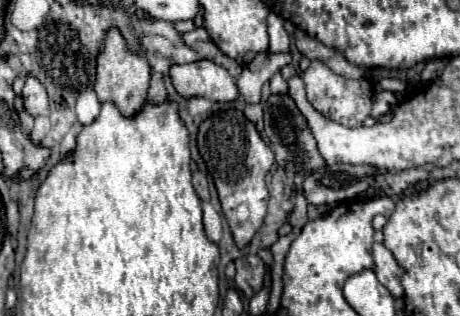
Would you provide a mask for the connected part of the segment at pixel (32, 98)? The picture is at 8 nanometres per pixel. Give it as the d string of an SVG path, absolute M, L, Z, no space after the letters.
M34 76L26 78L26 86L22 90L22 100L24 100L24 108L30 116L48 116L46 88Z

